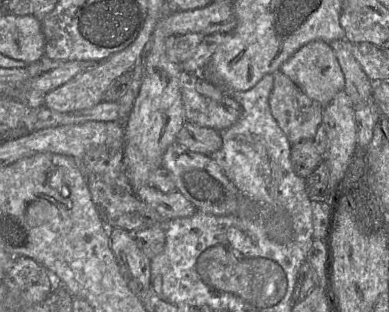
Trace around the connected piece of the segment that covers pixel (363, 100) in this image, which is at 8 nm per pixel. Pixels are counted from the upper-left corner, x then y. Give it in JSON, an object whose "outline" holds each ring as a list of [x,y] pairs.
{"outline":[[[346,39],[329,43],[345,78],[345,92],[353,106],[372,103],[373,82],[366,76],[353,54],[353,44]]]}

